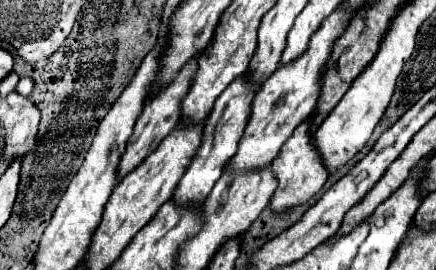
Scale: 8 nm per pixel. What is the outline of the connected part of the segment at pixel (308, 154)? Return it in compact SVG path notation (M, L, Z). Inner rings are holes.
M305 120L301 126L297 126L293 136L283 144L279 156L271 164L271 170L277 178L277 190L273 192L269 206L277 214L283 214L291 208L297 208L297 206L309 202L327 182L327 172L325 172L325 168L323 168L323 164L315 152L313 140L309 138L309 126L311 126L311 120Z

